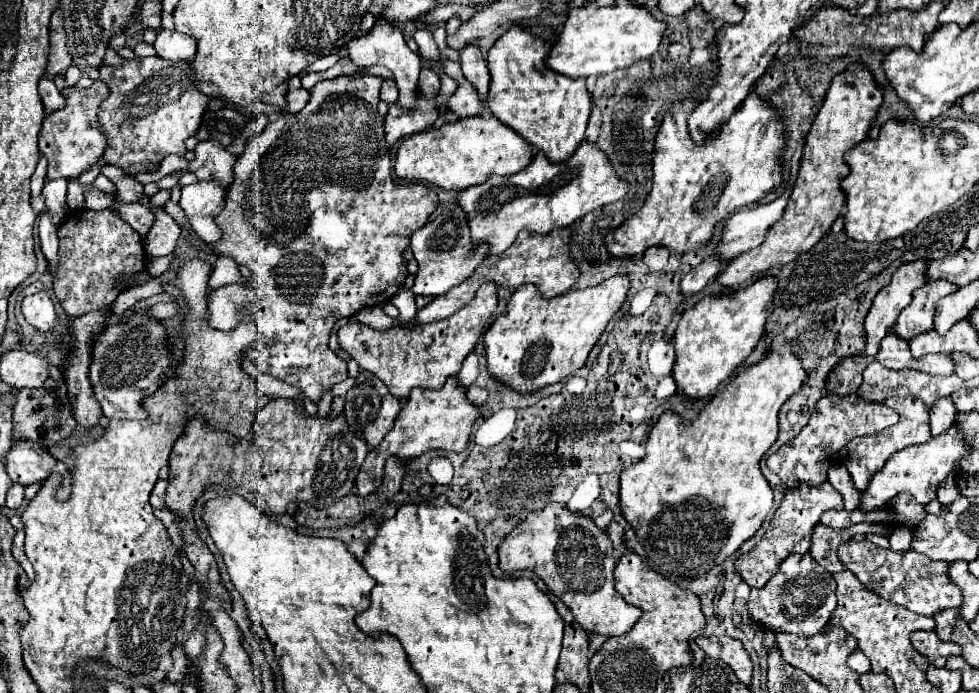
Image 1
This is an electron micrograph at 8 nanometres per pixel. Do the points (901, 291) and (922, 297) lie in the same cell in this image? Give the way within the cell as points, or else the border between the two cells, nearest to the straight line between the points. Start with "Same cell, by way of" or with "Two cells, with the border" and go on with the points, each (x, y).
Two cells, with the border (891, 332), (893, 326), (897, 323), (897, 320), (899, 319), (901, 312), (911, 303), (913, 292), (917, 288), (924, 286), (926, 284), (926, 281)

